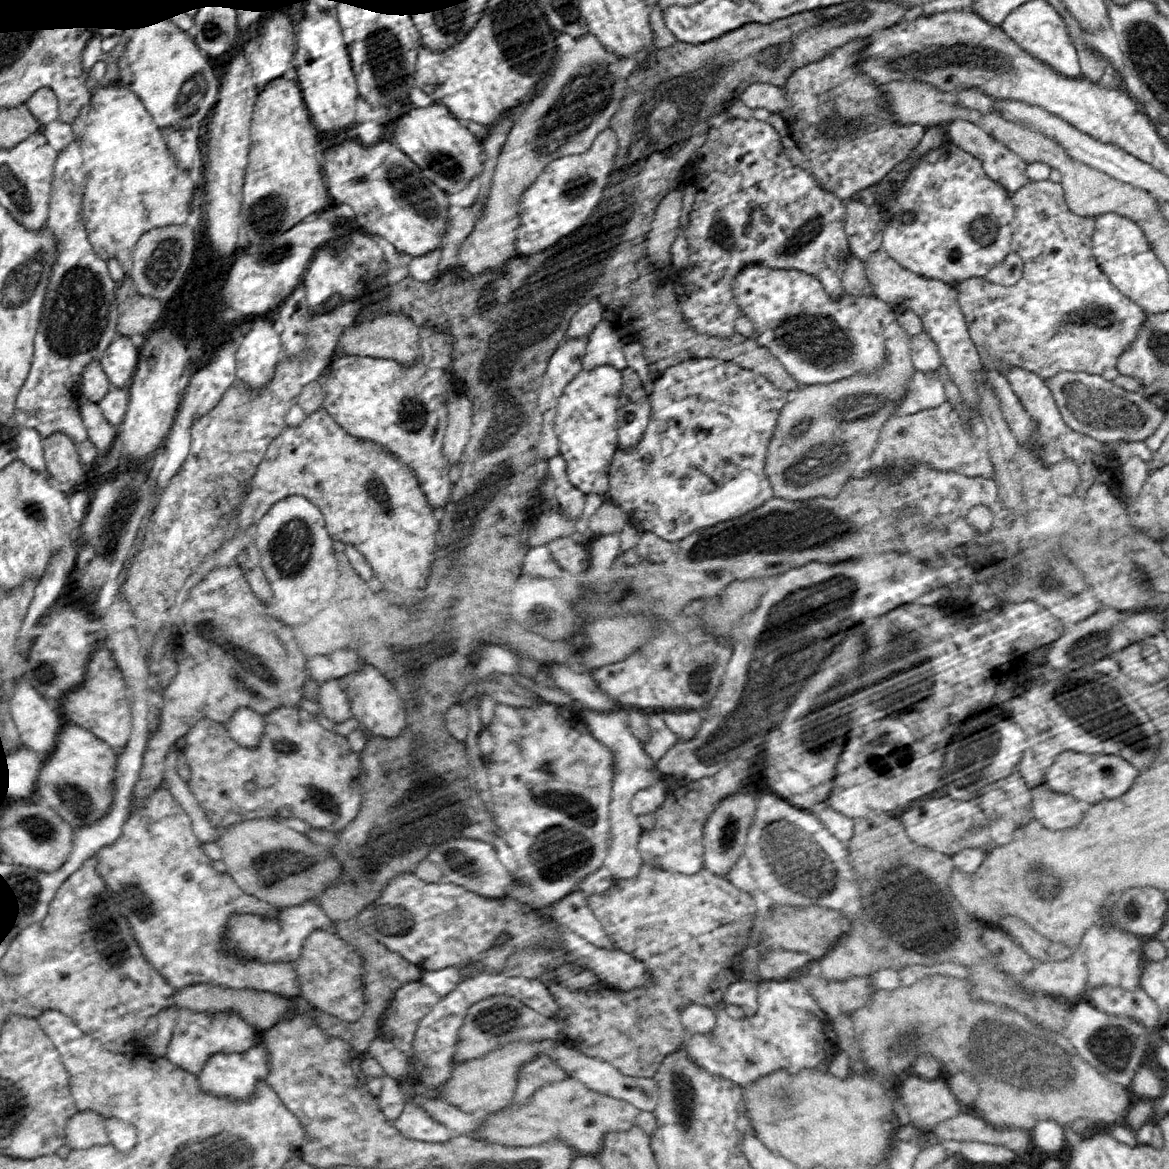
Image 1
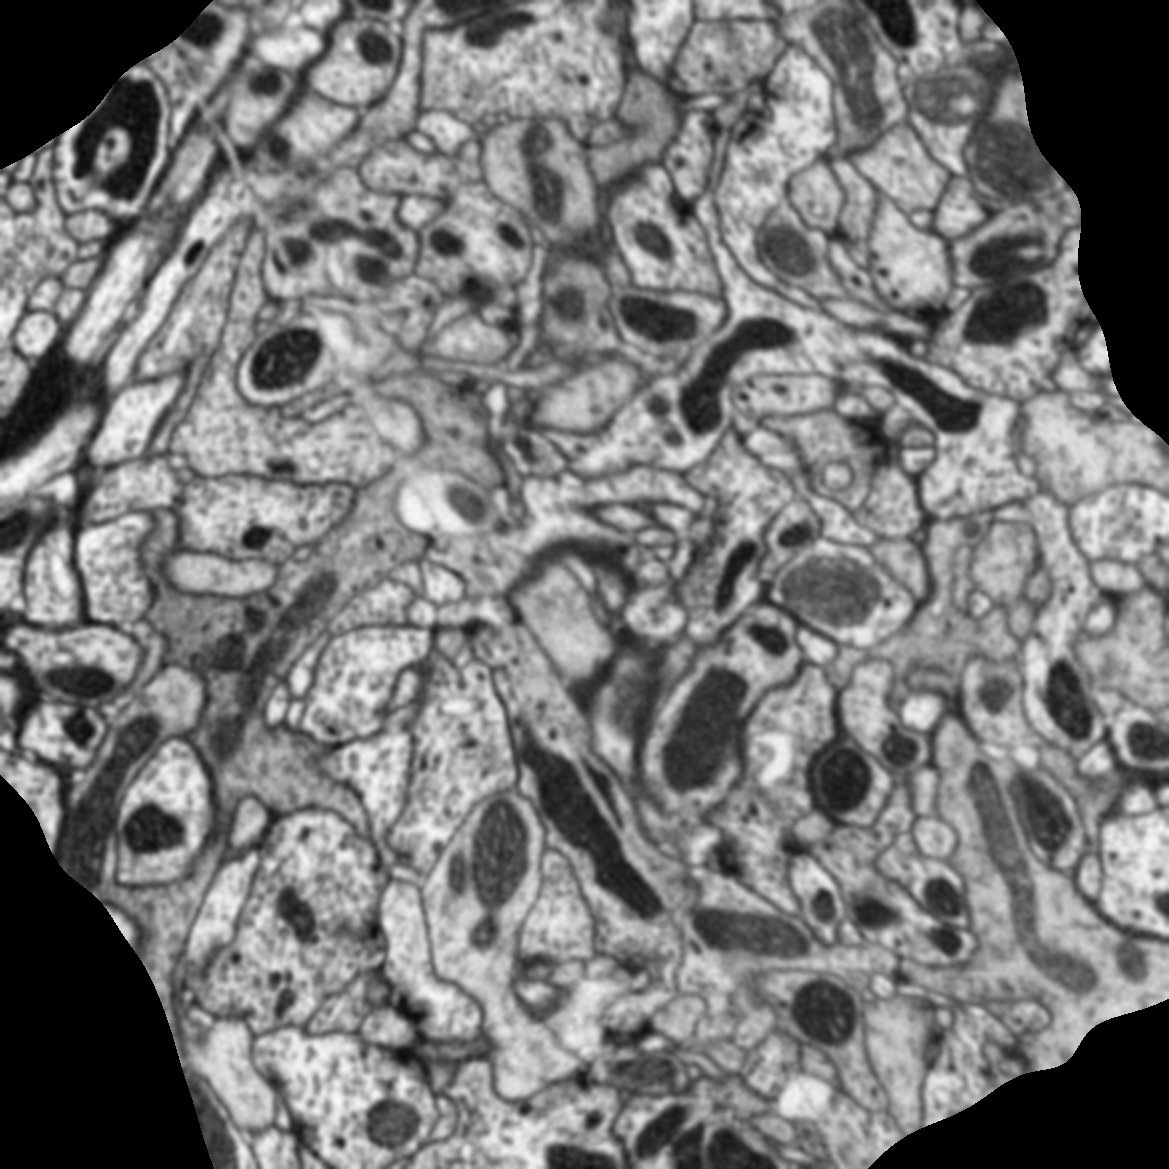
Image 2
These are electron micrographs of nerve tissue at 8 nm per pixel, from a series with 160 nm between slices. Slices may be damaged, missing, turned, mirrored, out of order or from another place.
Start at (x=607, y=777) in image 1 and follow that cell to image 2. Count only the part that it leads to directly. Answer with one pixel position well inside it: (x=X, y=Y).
(x=676, y=424)

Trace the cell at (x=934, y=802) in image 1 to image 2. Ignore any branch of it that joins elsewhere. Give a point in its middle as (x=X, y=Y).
(x=866, y=714)

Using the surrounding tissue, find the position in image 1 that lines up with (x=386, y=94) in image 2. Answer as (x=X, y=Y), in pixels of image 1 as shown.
(x=139, y=790)

